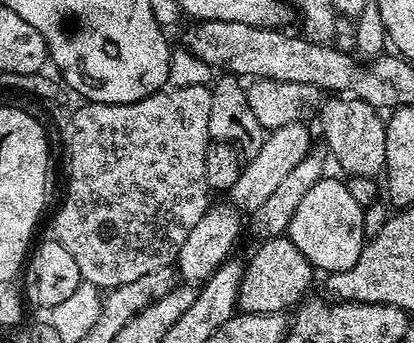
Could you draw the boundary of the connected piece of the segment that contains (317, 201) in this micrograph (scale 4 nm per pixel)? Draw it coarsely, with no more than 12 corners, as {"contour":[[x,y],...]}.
{"contour":[[323,177],[286,235],[317,272],[349,271],[366,242],[362,203]]}

